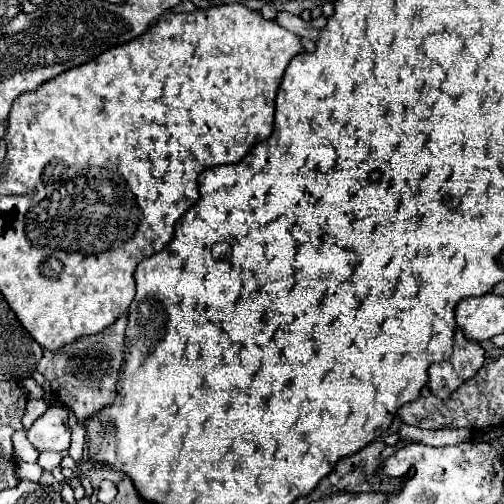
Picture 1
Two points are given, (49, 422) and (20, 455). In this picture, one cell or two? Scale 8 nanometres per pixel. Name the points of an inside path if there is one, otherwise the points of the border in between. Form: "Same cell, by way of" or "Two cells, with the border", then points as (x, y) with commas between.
Two cells, with the border (28, 428), (27, 438), (29, 439), (29, 442), (31, 442), (31, 444), (40, 452)

